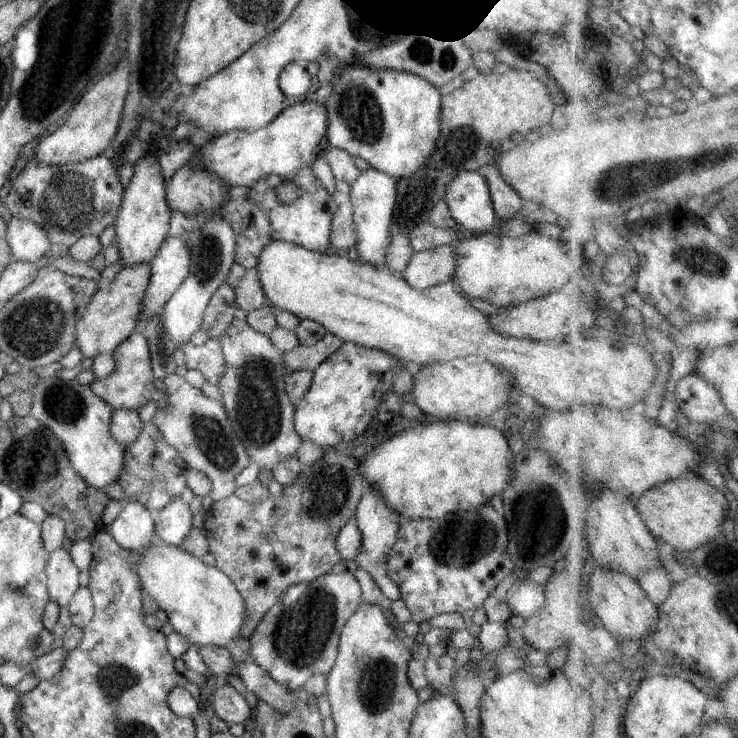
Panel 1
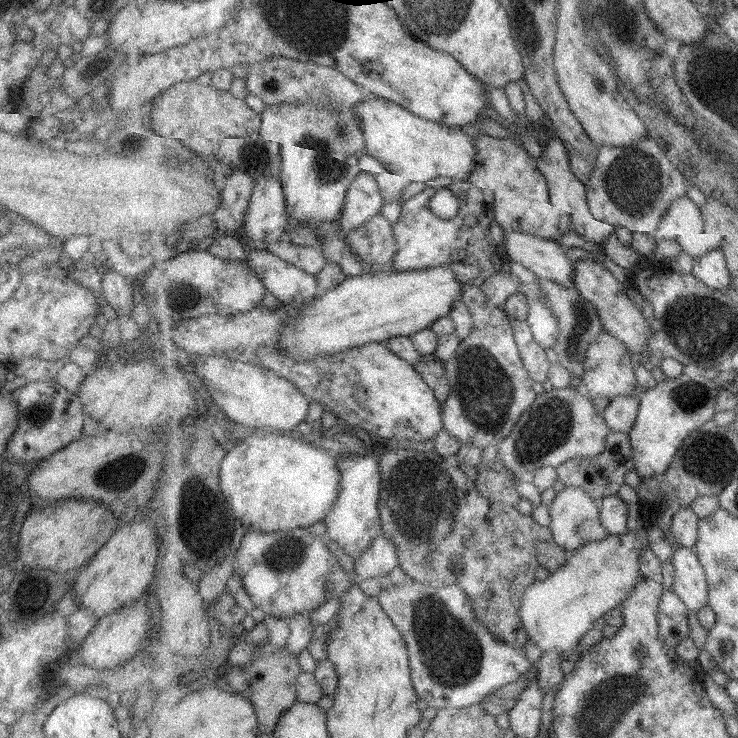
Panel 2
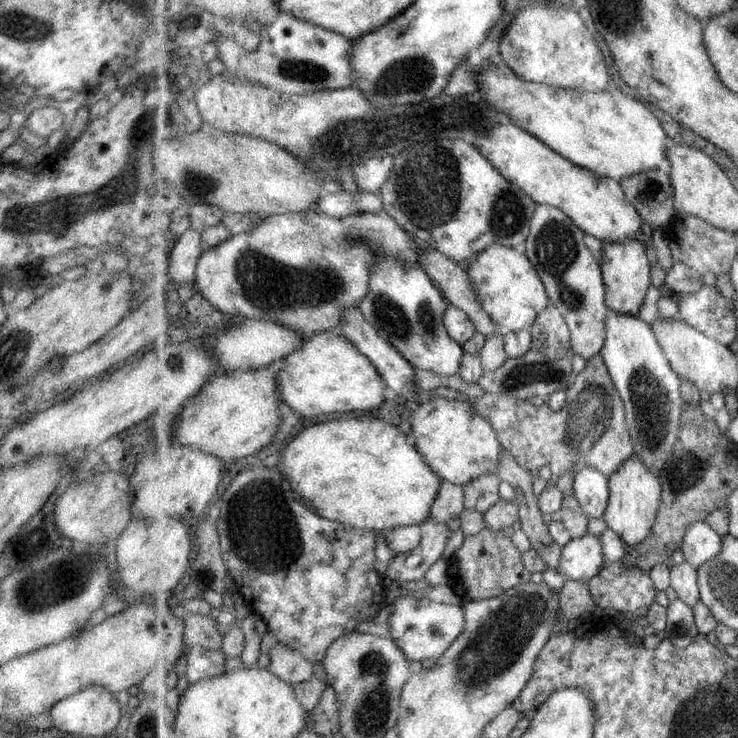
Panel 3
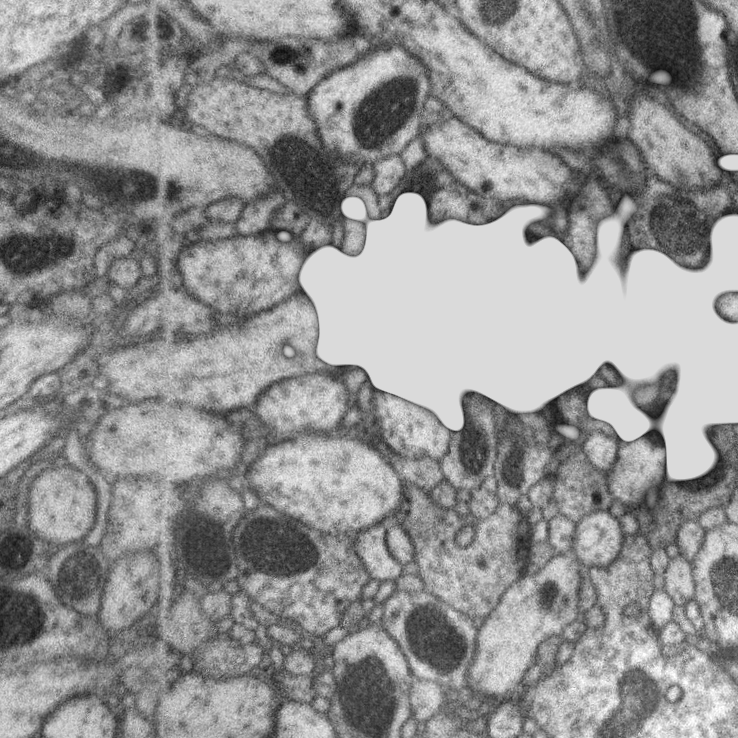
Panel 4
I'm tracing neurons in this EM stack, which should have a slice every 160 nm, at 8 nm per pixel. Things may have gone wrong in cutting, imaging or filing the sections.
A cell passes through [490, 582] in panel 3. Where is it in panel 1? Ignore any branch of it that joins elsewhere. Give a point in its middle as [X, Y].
[288, 539]

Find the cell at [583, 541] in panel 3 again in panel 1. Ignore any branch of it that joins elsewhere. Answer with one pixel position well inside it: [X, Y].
[132, 530]

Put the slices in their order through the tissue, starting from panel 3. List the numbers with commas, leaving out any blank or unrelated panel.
3, 4, 1, 2

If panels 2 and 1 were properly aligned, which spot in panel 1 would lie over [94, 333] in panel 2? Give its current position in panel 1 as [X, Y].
[650, 310]

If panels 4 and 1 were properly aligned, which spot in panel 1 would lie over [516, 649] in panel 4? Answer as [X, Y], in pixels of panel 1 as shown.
[227, 641]

